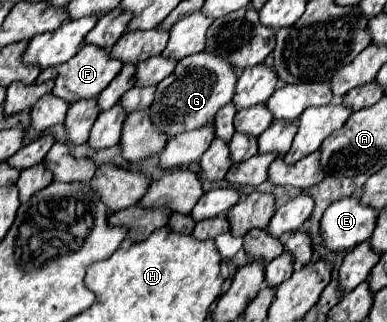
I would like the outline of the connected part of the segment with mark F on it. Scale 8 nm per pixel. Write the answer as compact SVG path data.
M83 45L75 57L71 57L67 63L59 65L59 67L43 71L37 77L35 83L53 81L55 85L53 85L51 93L55 97L61 97L67 103L75 103L75 101L81 101L81 99L93 99L93 97L97 97L113 81L113 77L119 73L119 69L121 69L121 63L115 61L115 59L109 59L109 55L105 53L105 49L95 47L95 45Z

